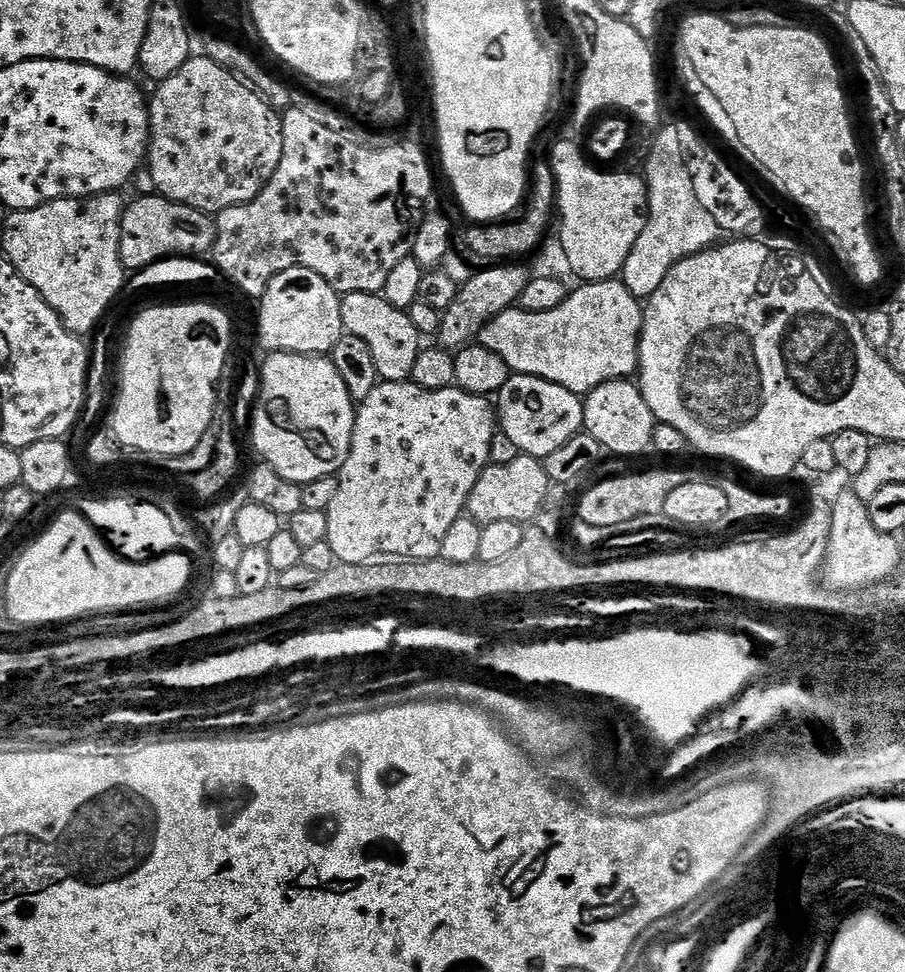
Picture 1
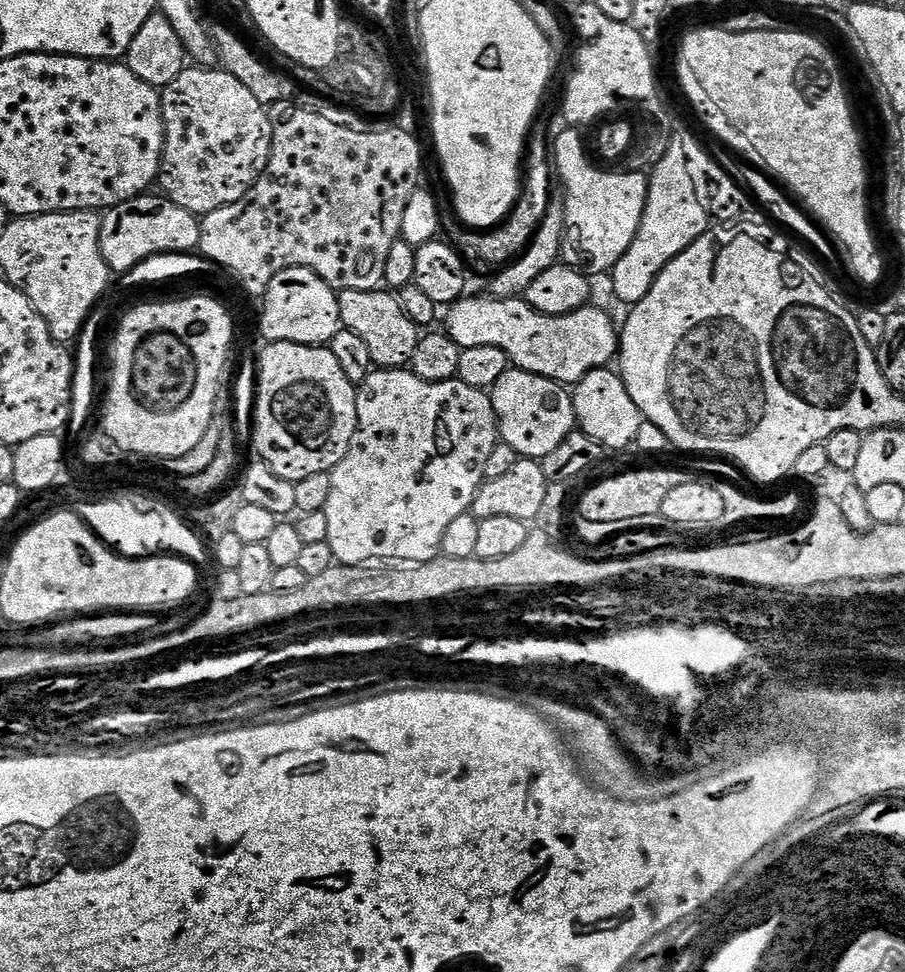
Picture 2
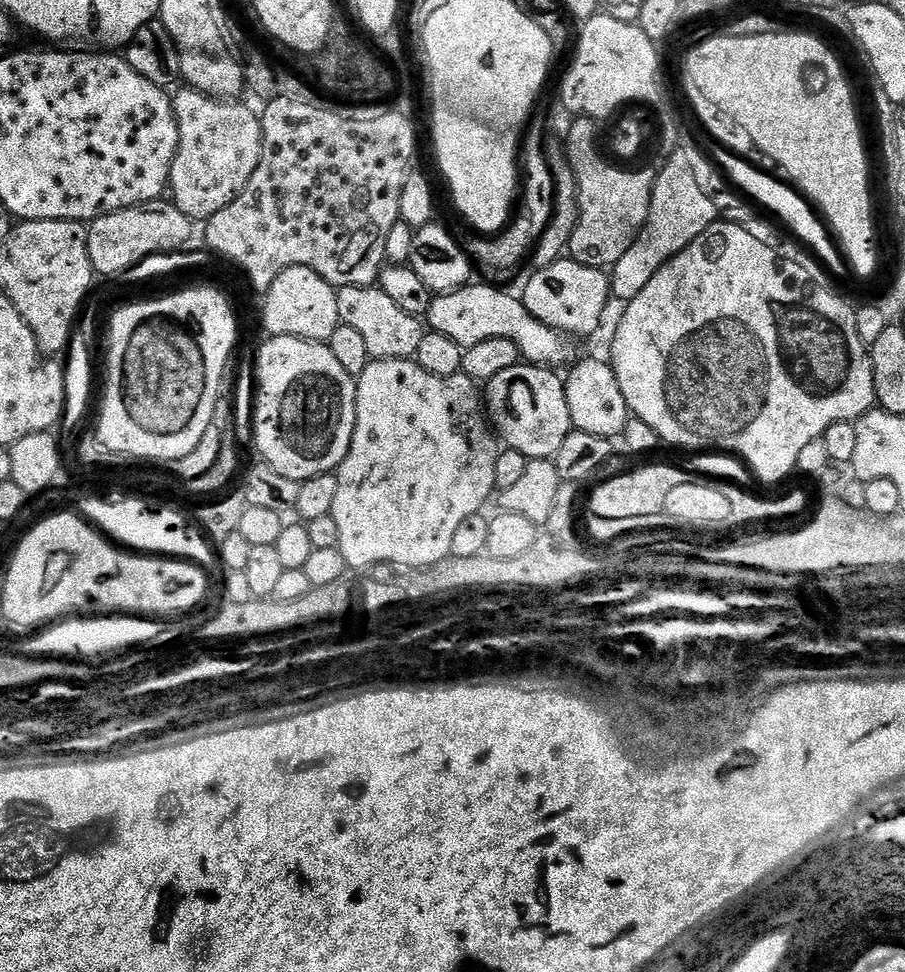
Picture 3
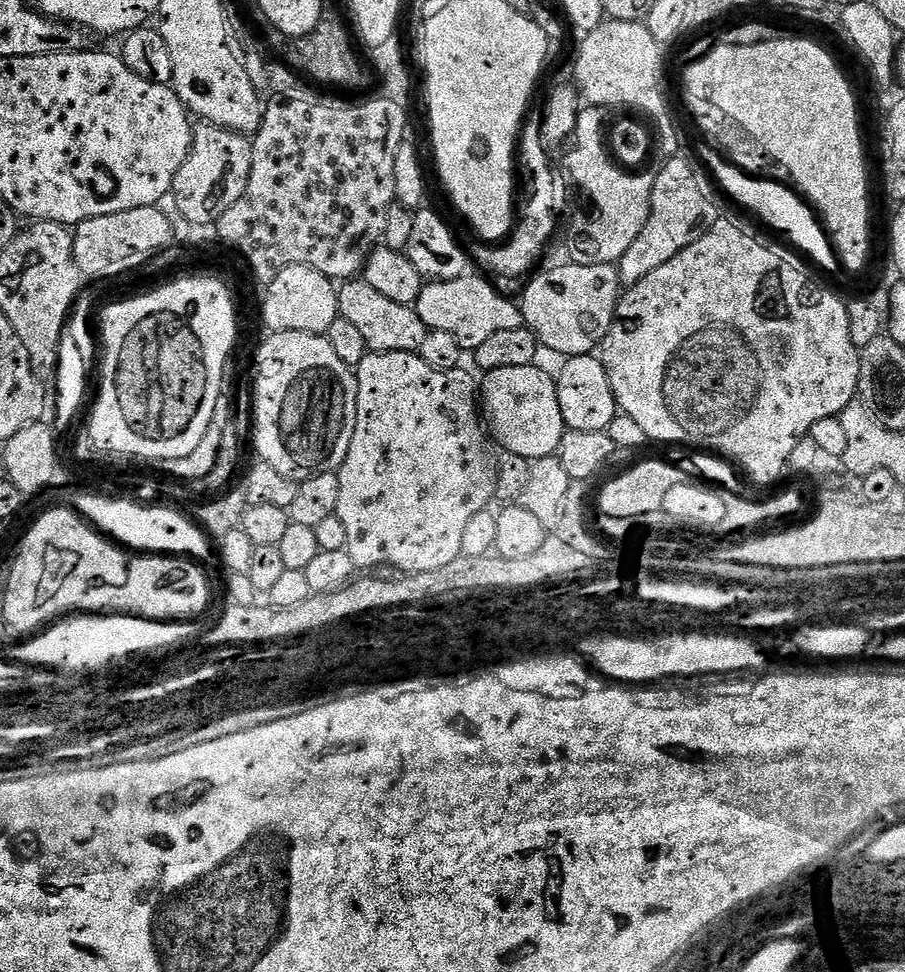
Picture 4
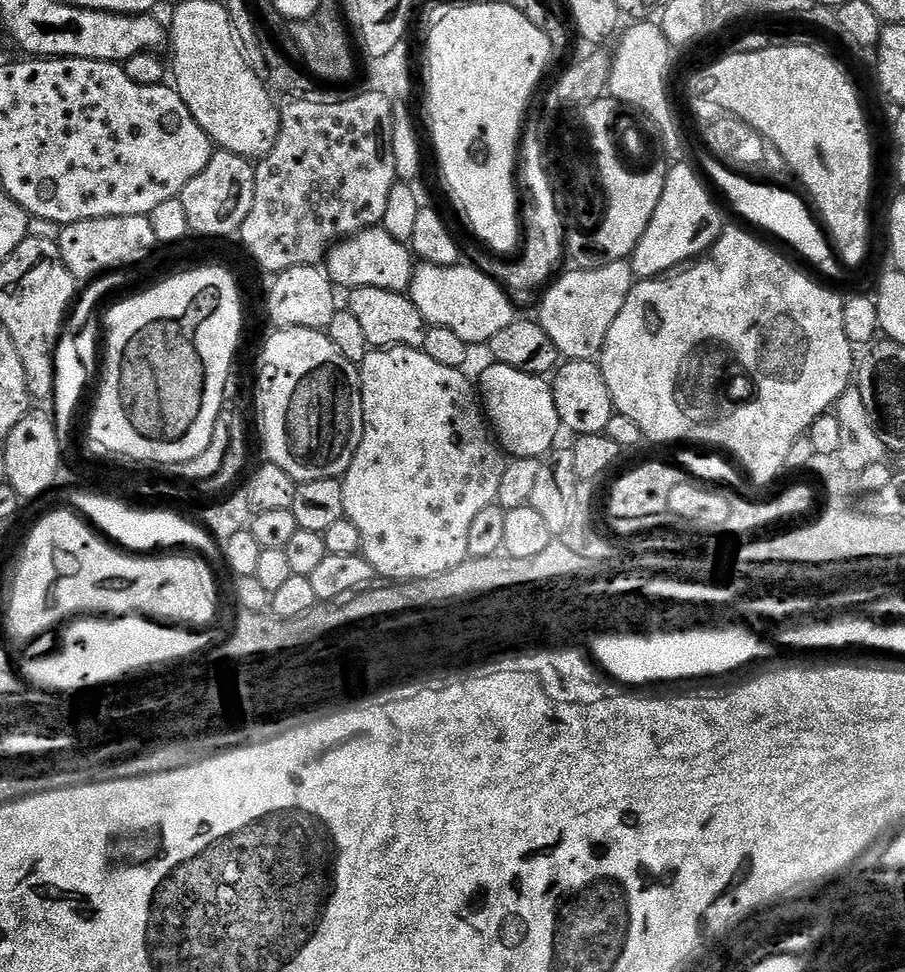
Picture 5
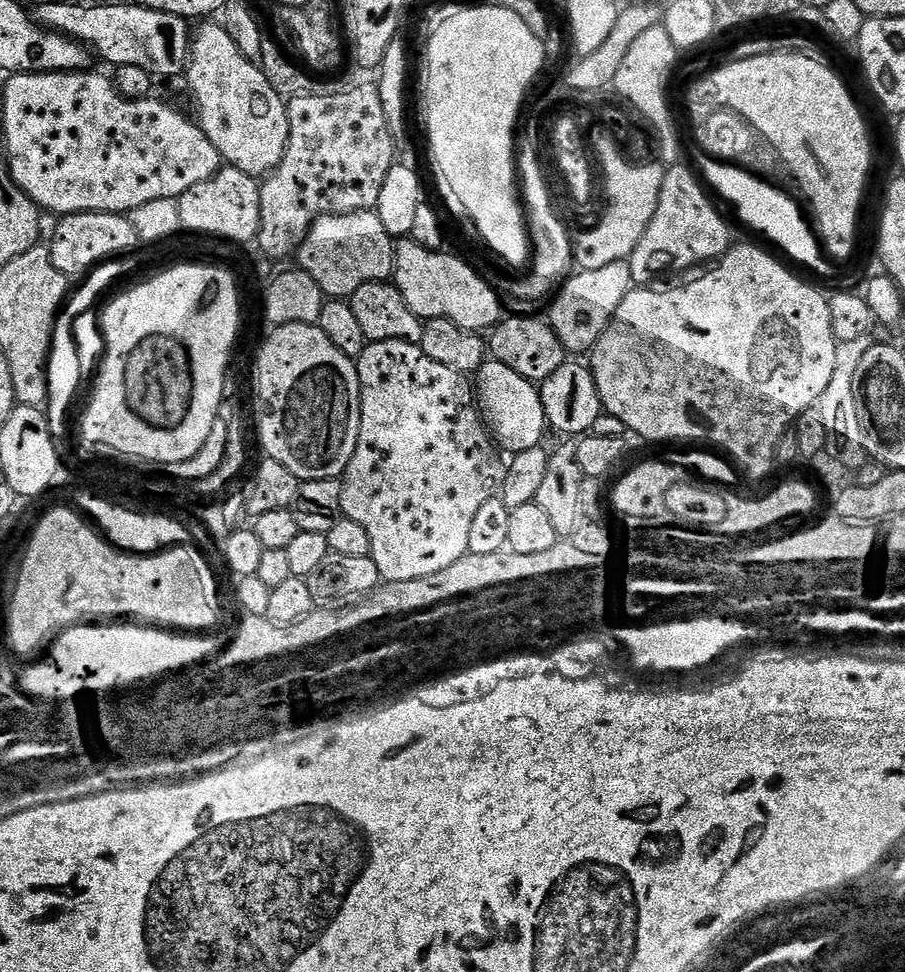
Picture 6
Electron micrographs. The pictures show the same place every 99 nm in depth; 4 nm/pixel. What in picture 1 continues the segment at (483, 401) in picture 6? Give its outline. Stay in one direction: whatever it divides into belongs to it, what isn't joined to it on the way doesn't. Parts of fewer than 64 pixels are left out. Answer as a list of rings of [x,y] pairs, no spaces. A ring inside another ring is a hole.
[[[512,374],[498,394],[498,424],[520,453],[543,458],[580,435],[584,426],[584,401],[577,393],[549,380]]]

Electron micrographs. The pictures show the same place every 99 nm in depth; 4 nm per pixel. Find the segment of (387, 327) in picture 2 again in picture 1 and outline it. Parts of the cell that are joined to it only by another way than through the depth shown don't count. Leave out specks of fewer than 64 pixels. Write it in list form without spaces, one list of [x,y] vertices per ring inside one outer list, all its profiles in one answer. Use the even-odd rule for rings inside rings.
[[[345,292],[340,298],[340,309],[345,333],[366,342],[370,355],[374,357],[374,370],[378,370],[380,380],[411,381],[414,362],[422,347],[422,337],[418,326],[410,322],[407,311],[390,306],[382,294],[374,292]]]

